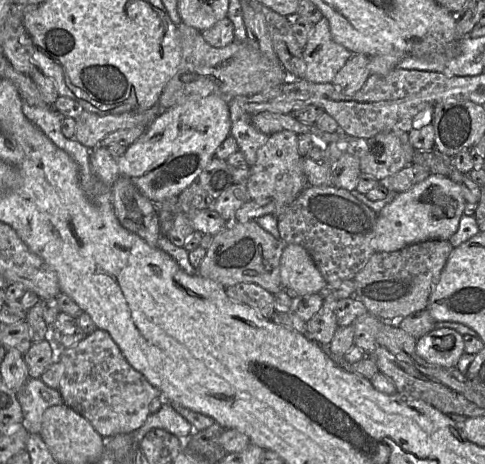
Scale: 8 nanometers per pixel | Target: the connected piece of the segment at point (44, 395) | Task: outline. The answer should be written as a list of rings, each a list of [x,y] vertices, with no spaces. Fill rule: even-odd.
[[[29,377],[16,393],[23,412],[21,424],[30,434],[40,433],[47,408],[64,404],[59,390],[48,387],[41,378]]]

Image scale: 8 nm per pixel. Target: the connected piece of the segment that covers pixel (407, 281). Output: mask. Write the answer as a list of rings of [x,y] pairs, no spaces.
[[[434,239],[393,252],[375,252],[353,279],[353,297],[365,305],[367,312],[383,322],[395,323],[397,319],[424,310],[453,249],[448,240]]]

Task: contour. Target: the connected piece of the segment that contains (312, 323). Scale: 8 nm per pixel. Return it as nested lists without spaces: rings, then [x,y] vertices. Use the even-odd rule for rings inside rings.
[[[324,293],[324,301],[319,312],[306,324],[308,338],[327,348],[338,328],[336,321],[337,300],[332,294]]]

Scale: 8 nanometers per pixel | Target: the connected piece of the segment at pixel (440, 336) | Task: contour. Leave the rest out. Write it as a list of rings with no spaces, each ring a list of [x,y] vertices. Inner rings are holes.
[[[451,328],[434,329],[417,339],[416,352],[428,363],[456,367],[465,353],[463,336]]]

